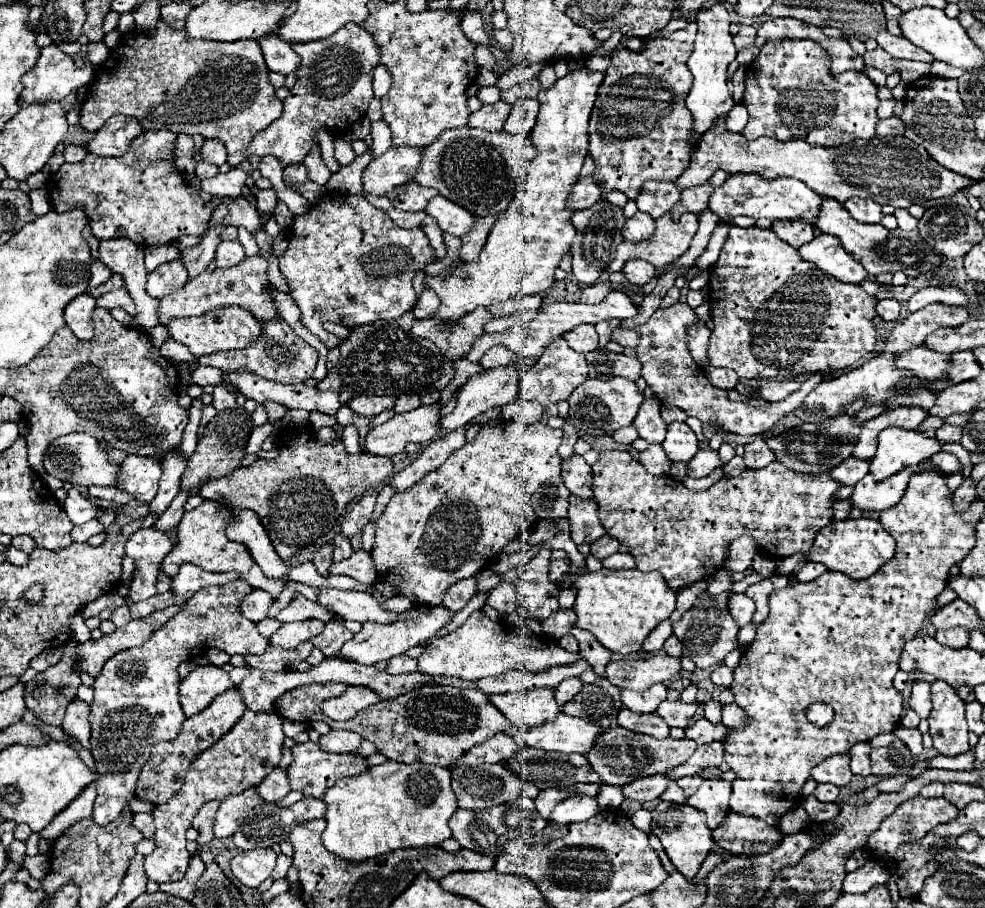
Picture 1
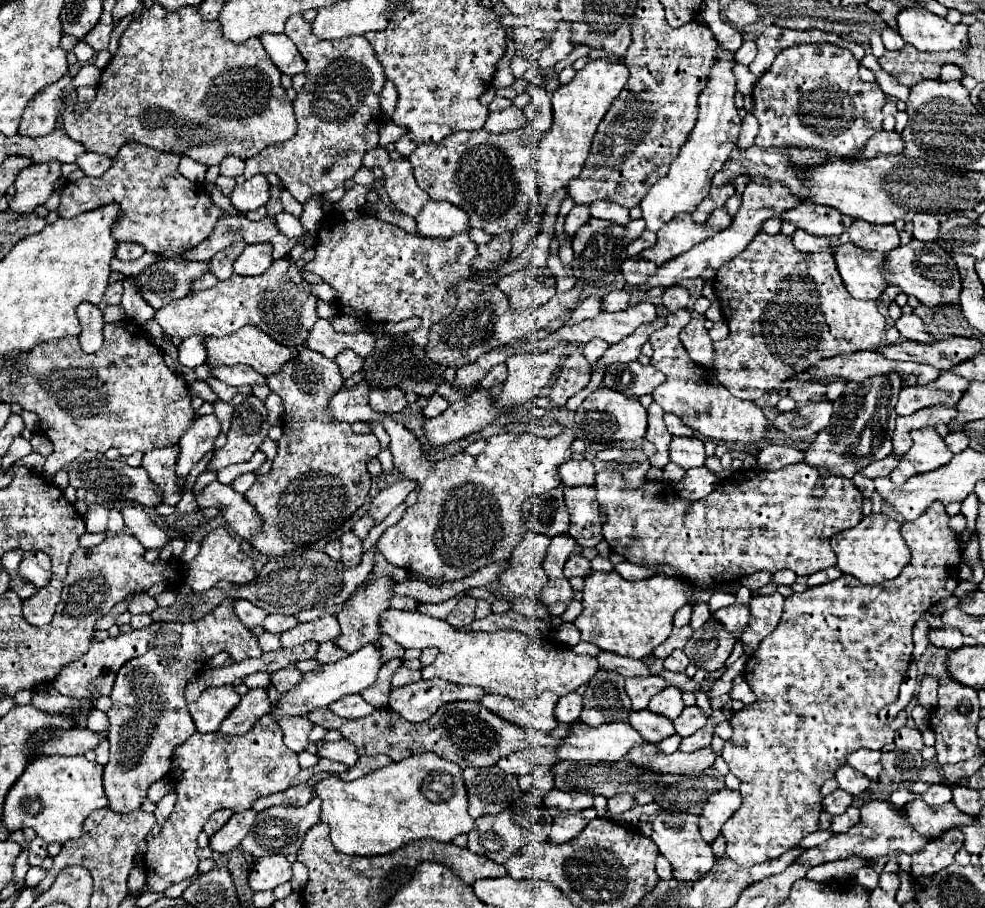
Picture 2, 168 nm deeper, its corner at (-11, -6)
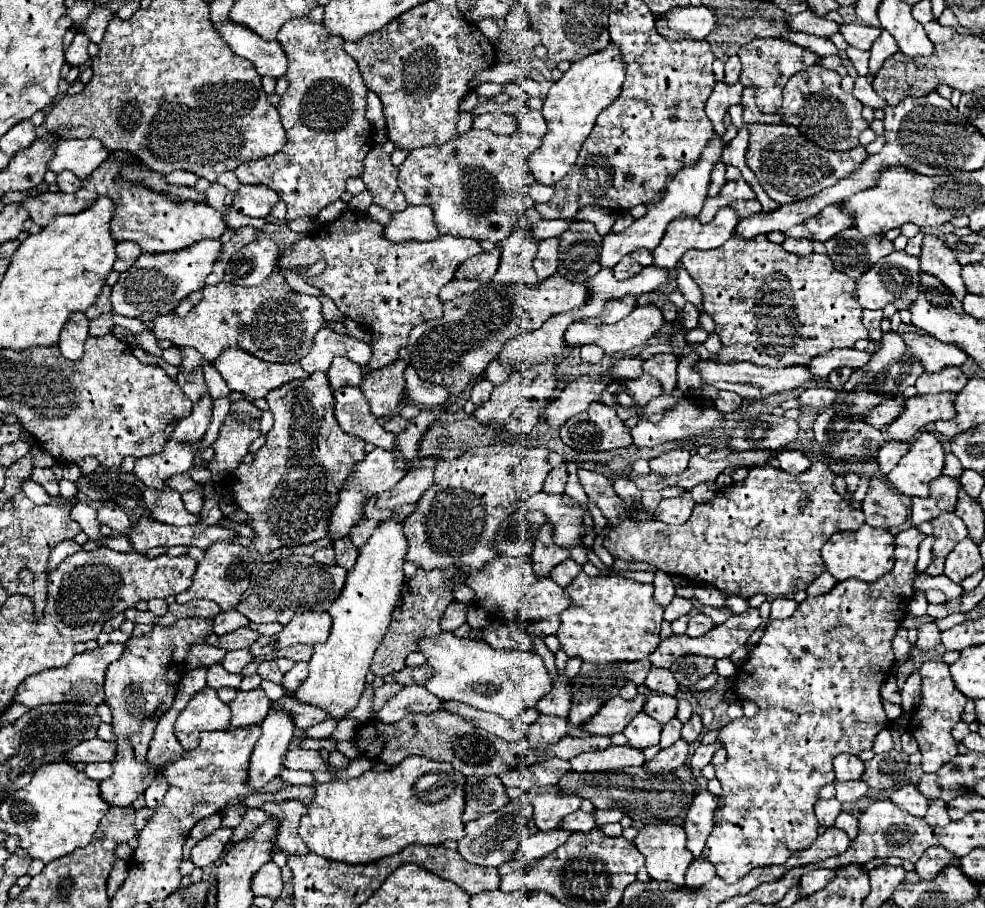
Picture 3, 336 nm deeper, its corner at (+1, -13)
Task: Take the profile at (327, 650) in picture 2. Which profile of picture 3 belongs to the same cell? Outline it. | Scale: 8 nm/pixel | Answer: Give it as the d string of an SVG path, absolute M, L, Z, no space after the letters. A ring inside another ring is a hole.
M297 662L297 664L283 676L283 688L289 690L289 692L295 692L305 678L307 678L307 662Z

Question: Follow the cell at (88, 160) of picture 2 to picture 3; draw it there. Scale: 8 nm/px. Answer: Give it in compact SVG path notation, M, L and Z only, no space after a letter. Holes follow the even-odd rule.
M59 172L57 186L59 186L59 192L77 192L81 188L81 180L75 178L71 172Z

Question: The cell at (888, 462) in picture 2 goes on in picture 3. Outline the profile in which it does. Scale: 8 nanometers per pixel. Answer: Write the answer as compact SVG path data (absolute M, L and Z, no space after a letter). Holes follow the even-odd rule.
M885 442L885 446L881 446L881 450L879 450L879 468L881 468L881 472L889 474L907 450L909 450L909 446L905 446L905 442Z

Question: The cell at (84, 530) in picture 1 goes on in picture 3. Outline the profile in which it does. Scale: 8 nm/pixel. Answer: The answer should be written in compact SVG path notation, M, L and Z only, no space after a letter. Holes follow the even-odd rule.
M65 540L65 542L57 544L55 550L49 554L49 566L53 566L53 568L59 566L67 556L71 556L71 554L75 554L79 550L81 550L81 546L75 540Z

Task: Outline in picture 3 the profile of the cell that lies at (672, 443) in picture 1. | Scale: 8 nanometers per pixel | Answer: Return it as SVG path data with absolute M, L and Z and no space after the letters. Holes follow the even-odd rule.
M675 448L675 450L669 450L669 452L649 460L649 466L657 474L681 474L687 470L689 458L691 458L691 454L687 448Z

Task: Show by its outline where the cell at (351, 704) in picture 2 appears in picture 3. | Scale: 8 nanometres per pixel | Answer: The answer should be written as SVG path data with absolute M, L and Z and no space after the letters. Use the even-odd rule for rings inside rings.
M281 698L281 700L275 700L271 704L271 710L283 710L283 708L289 710L289 714L293 718L293 726L299 732L305 732L309 726L325 720L325 712L323 710L317 710L315 706L299 704L299 702L291 700L291 698Z

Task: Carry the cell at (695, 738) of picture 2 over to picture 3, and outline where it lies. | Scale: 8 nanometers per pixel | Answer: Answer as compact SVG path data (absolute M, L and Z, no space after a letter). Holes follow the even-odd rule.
M677 740L673 746L663 748L653 760L647 760L645 768L651 774L661 774L661 772L667 774L667 772L673 772L679 766L683 766L687 756L689 756L689 744L685 740Z

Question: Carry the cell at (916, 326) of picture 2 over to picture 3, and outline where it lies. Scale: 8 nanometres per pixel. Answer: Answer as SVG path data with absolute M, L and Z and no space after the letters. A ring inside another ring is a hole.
M903 334L911 354L915 354L927 372L943 370L945 366L961 368L969 358L955 342L939 342L929 334Z

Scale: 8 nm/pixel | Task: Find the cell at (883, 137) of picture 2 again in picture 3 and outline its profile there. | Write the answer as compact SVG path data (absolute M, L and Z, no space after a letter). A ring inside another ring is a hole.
M785 122L749 126L749 146L745 156L747 166L755 172L757 182L769 194L769 198L779 204L805 200L823 188L837 184L837 180L845 178L845 174L859 168L865 158L867 152L863 146L855 146L847 152L825 150L809 140L803 140L801 132Z

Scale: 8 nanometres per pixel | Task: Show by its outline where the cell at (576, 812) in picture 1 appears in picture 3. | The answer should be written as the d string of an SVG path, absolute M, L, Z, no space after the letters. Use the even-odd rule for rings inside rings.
M549 830L549 832L537 832L529 838L525 838L521 844L519 844L519 854L521 858L525 858L525 862L533 862L537 858L545 858L549 856L555 848L563 846L567 842L567 838L571 836L571 832L565 832L565 830Z

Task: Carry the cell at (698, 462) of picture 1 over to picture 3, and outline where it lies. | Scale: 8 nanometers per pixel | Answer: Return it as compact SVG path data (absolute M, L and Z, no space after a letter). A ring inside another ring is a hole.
M685 492L683 496L677 496L677 498L665 498L657 506L655 518L665 524L681 524L681 522L689 520L693 506L695 506L695 502L691 498L691 492Z

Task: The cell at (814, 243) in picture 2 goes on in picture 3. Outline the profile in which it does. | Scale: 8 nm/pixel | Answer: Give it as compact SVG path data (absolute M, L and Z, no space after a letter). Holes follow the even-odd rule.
M785 238L785 242L781 244L787 252L797 254L797 256L807 256L813 254L813 242L811 240L795 240L795 238Z

